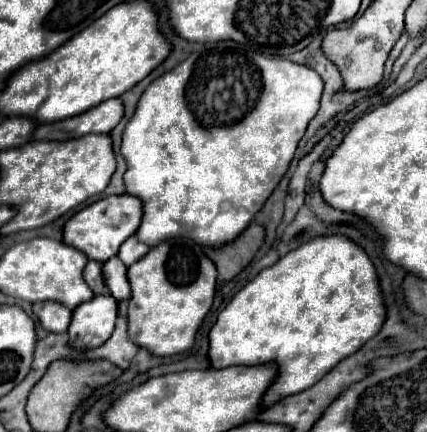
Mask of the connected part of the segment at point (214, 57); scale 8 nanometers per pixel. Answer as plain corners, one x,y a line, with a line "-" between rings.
225,50
225,52
193,52
183,60
179,66
175,66
171,72
155,78
147,90
141,94
135,114
127,122
123,130
123,144
121,144
121,154
127,162
127,172
125,172
125,188
127,194
139,196
143,200
143,220
137,230
139,240
157,246
159,242
175,236
185,236
185,238
195,238
201,244
207,242
231,242
247,222
255,218
255,214
261,210
265,200
271,196
275,186
281,182
283,174
289,168
289,162
293,160
293,154
297,150
299,140
303,138
309,120
317,114
319,110
319,100
321,100
321,90
323,90
323,80
315,70
303,64
295,64
285,58
267,58
257,52
239,52
239,50

